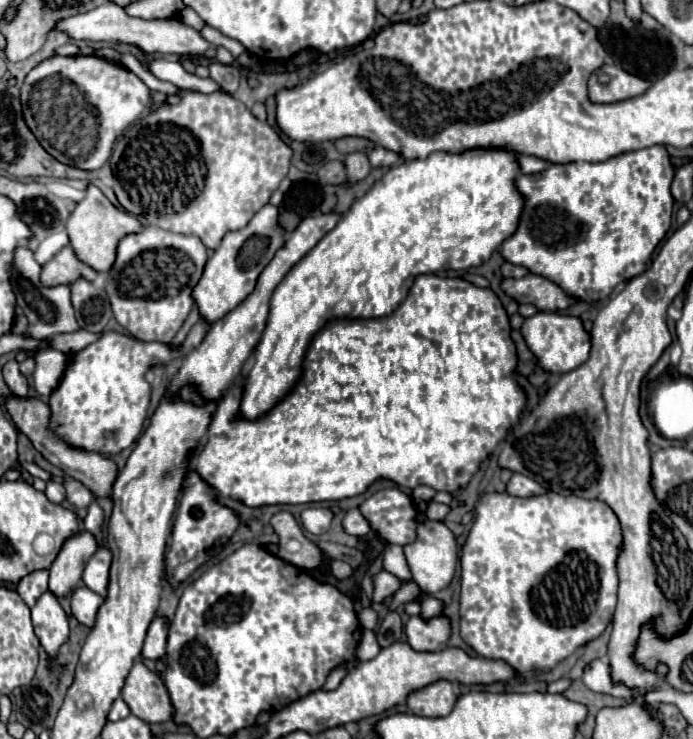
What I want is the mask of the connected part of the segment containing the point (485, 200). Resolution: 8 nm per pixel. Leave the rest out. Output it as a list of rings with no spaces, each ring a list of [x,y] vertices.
[[[467,149],[463,153],[435,153],[427,159],[405,161],[381,177],[339,223],[285,275],[271,297],[271,313],[263,341],[255,347],[255,365],[245,375],[241,415],[257,419],[281,401],[301,377],[301,363],[309,341],[331,319],[371,319],[393,313],[407,297],[409,283],[423,273],[469,269],[489,261],[491,253],[515,233],[523,211],[523,195],[515,187],[519,161],[507,149]]]

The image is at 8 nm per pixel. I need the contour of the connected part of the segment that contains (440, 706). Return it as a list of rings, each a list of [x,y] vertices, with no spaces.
[[[435,681],[419,691],[413,691],[407,697],[407,707],[415,715],[423,717],[445,717],[451,713],[457,701],[457,693],[453,683],[449,681]]]

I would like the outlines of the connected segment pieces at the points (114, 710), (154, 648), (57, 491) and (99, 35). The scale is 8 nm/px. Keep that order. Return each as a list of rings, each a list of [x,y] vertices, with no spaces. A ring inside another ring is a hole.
[[[121,697],[115,699],[115,703],[109,711],[109,721],[119,721],[119,719],[125,719],[127,715],[131,715],[131,709],[127,707],[127,703]]]
[[[155,617],[149,625],[145,645],[143,645],[143,657],[147,659],[159,659],[165,655],[167,647],[167,633],[169,633],[169,619],[167,617]]]
[[[49,481],[47,483],[47,489],[45,489],[45,495],[51,503],[61,503],[65,499],[65,487],[61,483],[55,483],[55,481]]]
[[[105,3],[89,13],[69,17],[65,21],[57,23],[59,31],[67,31],[73,41],[93,41],[93,43],[127,43],[135,45],[145,53],[177,53],[177,55],[201,55],[209,49],[209,41],[205,41],[193,27],[185,25],[179,17],[167,17],[167,19],[135,19],[129,17],[123,7],[115,3]]]

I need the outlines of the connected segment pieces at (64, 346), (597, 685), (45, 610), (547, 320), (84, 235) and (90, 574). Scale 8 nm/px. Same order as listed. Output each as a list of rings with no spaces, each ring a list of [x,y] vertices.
[[[79,329],[75,333],[63,333],[51,338],[50,347],[55,347],[63,353],[77,353],[87,347],[89,343],[95,343],[101,337],[101,333],[89,333],[85,329]]]
[[[595,659],[595,661],[591,661],[591,663],[585,667],[581,679],[583,679],[583,683],[585,683],[589,689],[593,689],[593,691],[613,693],[607,659]]]
[[[47,591],[47,593],[43,593],[39,597],[39,601],[35,603],[35,607],[31,609],[31,617],[33,617],[35,635],[39,637],[41,647],[49,655],[49,667],[55,667],[53,659],[57,657],[59,647],[63,643],[67,643],[67,639],[69,639],[67,615],[61,609],[57,597]]]
[[[537,313],[523,321],[521,335],[531,349],[531,353],[537,357],[537,365],[547,373],[567,373],[579,367],[583,359],[587,359],[591,349],[589,333],[583,329],[581,319],[571,315],[557,315],[557,313]]]
[[[95,185],[87,187],[85,199],[81,203],[77,203],[77,207],[73,209],[73,213],[67,221],[67,233],[69,233],[75,255],[99,273],[107,273],[113,267],[119,239],[123,239],[129,233],[139,233],[141,229],[143,229],[143,225],[133,215],[117,209]]]
[[[107,547],[97,549],[97,553],[89,559],[85,573],[83,573],[85,585],[99,595],[107,595],[109,569],[111,569],[111,551]]]

